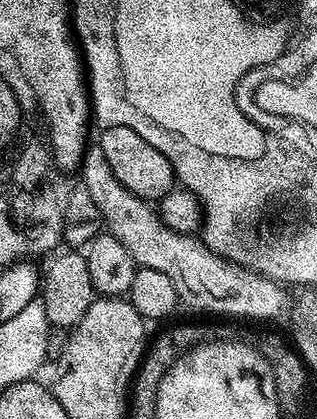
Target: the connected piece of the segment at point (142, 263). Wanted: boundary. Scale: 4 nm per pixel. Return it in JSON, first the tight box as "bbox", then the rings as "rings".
{"bbox":[81,143,289,321],"rings":[[[99,143],[89,144],[85,148],[81,171],[81,184],[98,207],[107,232],[112,233],[130,251],[139,268],[162,271],[162,275],[167,275],[183,300],[185,297],[190,304],[208,313],[221,313],[224,317],[249,317],[252,321],[272,321],[287,311],[289,290],[285,286],[243,265],[227,261],[224,256],[208,248],[199,236],[166,227],[159,212],[149,202],[127,191],[114,177]]]}

